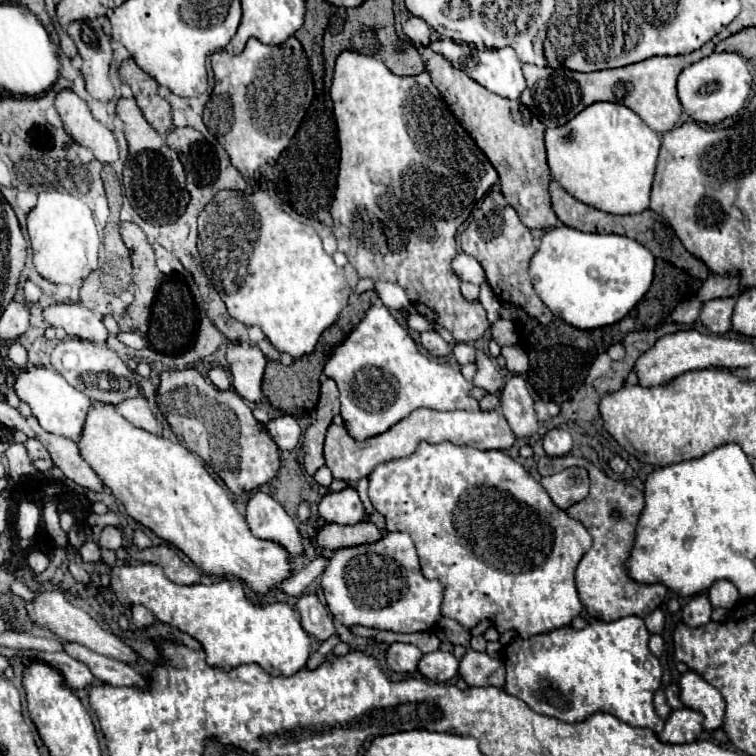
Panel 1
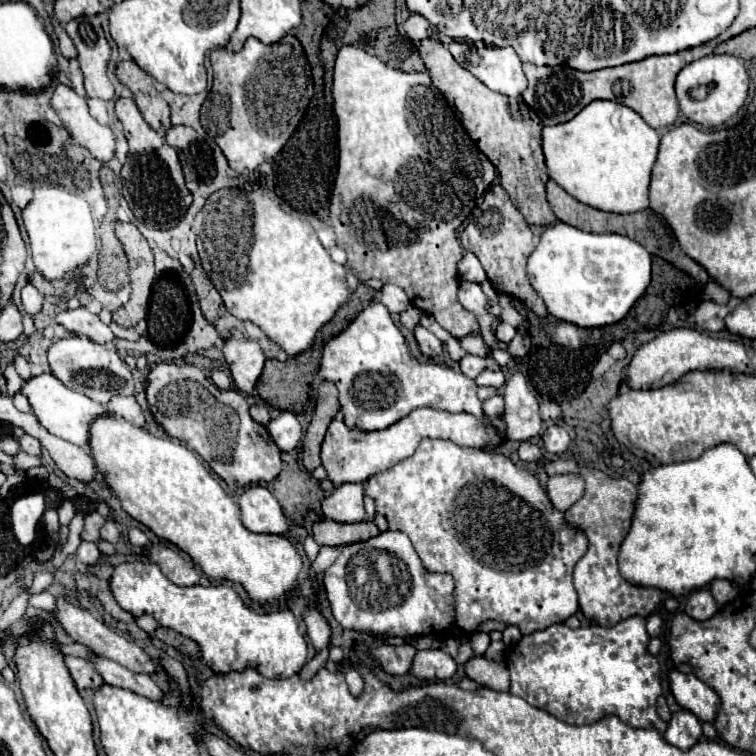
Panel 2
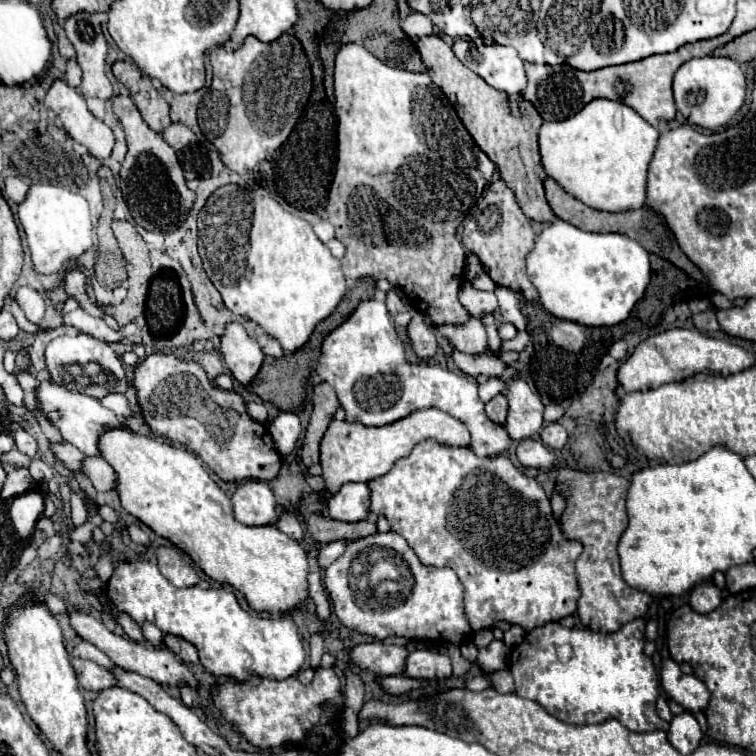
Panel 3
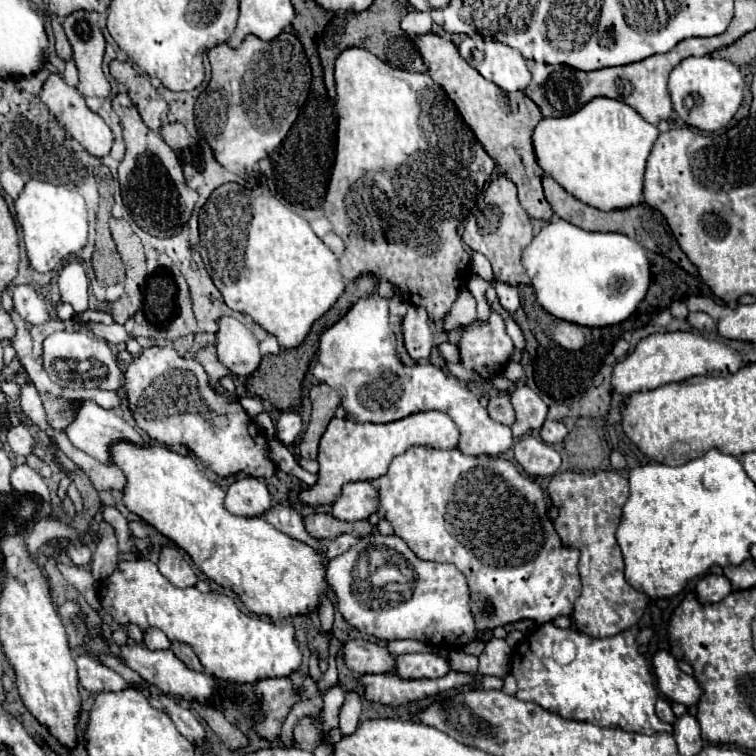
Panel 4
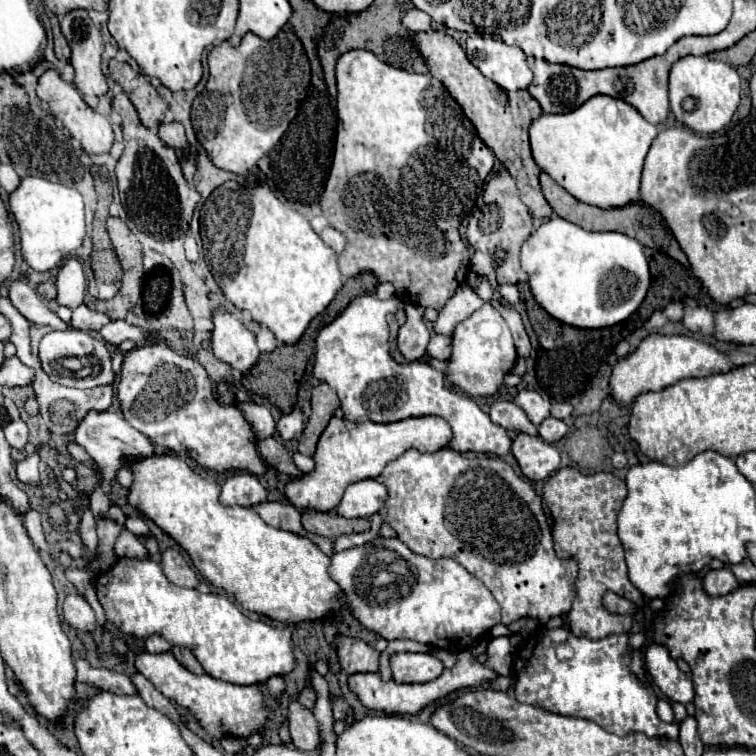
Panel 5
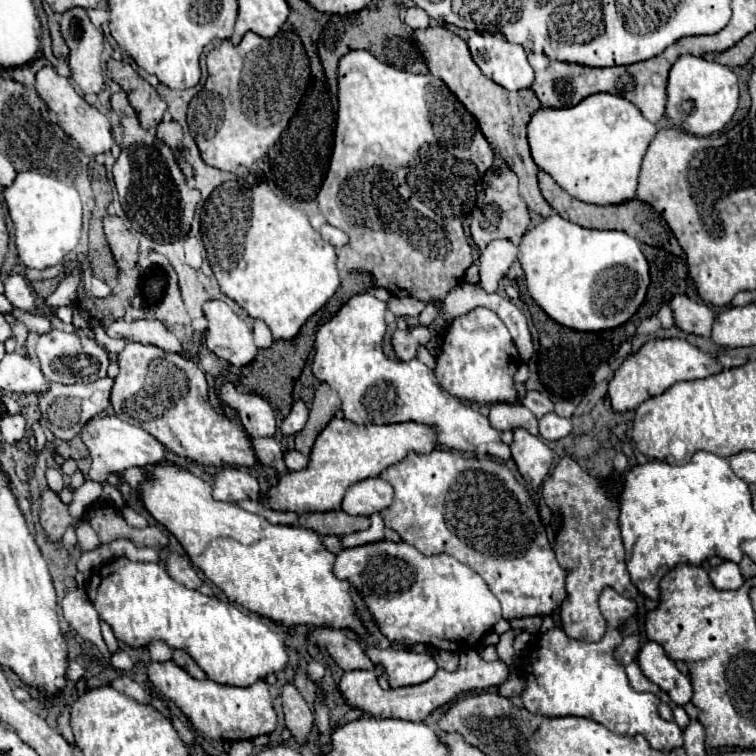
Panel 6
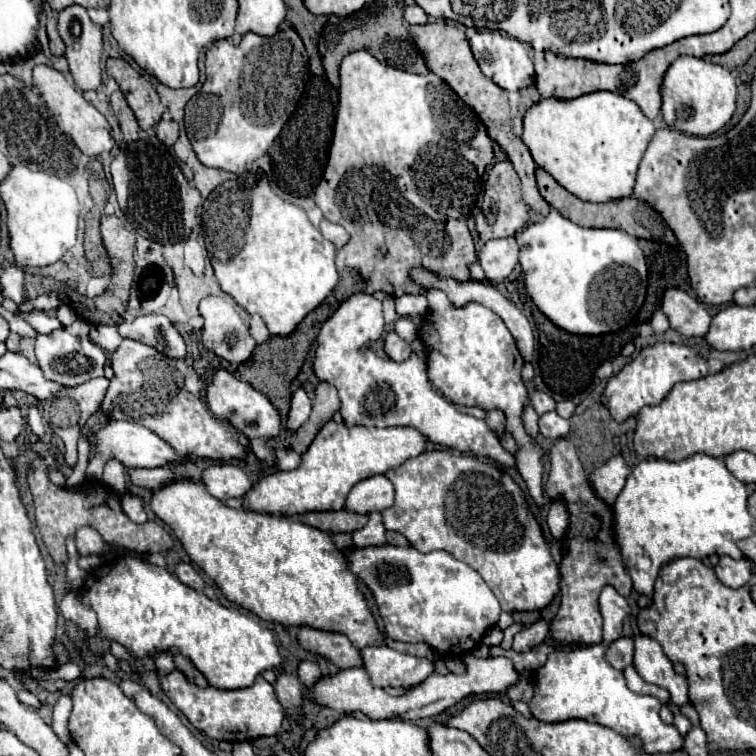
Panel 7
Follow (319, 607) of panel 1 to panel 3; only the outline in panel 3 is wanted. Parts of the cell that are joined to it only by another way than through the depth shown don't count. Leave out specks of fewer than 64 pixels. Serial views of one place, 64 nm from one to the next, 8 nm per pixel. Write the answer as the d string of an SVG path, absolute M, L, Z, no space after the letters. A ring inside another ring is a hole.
M314 634L312 642L310 642L310 666L312 666L312 670L318 670L322 654L324 654L324 650L322 650L322 634Z

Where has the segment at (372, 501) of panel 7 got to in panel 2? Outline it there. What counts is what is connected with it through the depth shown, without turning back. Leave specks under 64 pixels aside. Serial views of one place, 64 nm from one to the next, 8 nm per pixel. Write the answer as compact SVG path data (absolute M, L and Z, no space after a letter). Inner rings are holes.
M342 484L324 502L322 512L334 522L362 522L364 512L364 486L362 484Z

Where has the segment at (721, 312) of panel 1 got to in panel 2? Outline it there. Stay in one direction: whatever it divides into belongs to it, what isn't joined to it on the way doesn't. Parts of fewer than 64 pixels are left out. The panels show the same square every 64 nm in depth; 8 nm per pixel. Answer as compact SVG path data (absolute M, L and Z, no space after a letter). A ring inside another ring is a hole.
M731 297L730 302L726 306L720 306L712 300L704 300L698 310L694 312L694 320L696 320L696 326L702 328L702 330L708 330L708 332L720 332L724 330L724 316L730 314L734 308L741 302L741 299Z

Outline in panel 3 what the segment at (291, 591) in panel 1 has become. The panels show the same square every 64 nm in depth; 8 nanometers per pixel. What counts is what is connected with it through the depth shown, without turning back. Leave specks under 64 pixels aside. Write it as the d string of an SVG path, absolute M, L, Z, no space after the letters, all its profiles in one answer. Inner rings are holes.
M334 540L334 542L328 542L320 548L320 554L318 554L318 564L322 568L330 566L338 556L342 556L342 552L346 550L346 544L348 540Z

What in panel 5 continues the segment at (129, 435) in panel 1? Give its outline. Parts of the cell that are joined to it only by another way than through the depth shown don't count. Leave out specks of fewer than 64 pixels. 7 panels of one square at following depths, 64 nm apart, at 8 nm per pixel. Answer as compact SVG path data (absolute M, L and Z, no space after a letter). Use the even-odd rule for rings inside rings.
M156 454L146 460L130 464L134 472L134 484L128 494L128 502L154 520L166 534L170 534L192 558L198 572L208 578L214 586L224 588L234 600L250 612L268 616L278 622L294 624L302 620L324 620L334 618L340 604L340 586L328 576L330 558L306 536L286 532L268 526L256 512L242 506L224 506L218 502L220 486L206 482L198 476L184 460L170 454Z

